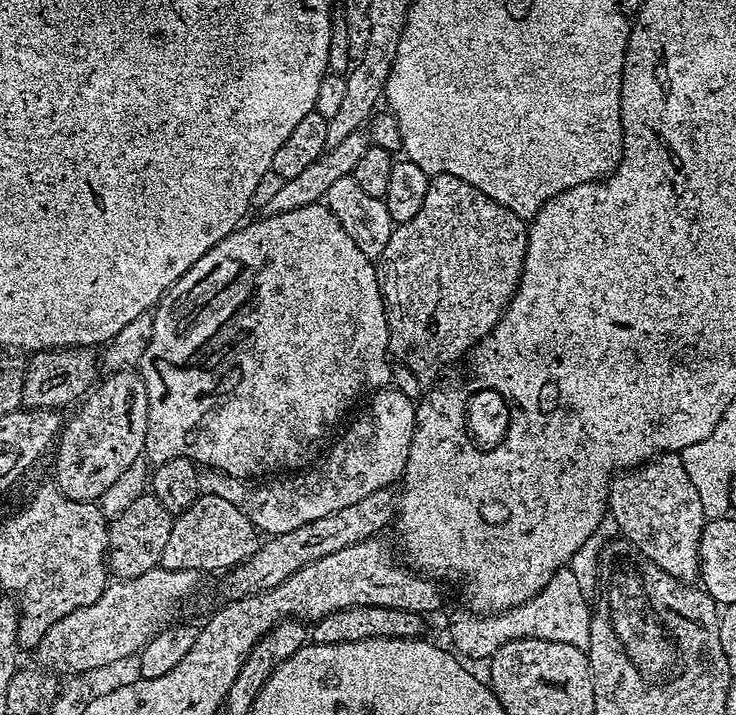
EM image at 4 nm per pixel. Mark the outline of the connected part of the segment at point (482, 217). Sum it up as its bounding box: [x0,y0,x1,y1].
[378,174,528,382]

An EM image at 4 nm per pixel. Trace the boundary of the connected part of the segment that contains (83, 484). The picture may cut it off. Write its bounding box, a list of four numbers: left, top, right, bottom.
[54,370,148,502]

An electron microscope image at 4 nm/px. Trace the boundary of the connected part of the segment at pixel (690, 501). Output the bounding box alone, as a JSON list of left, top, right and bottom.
[608,452,705,582]

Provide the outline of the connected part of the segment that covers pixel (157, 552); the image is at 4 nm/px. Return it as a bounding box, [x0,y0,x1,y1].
[106,494,173,580]

